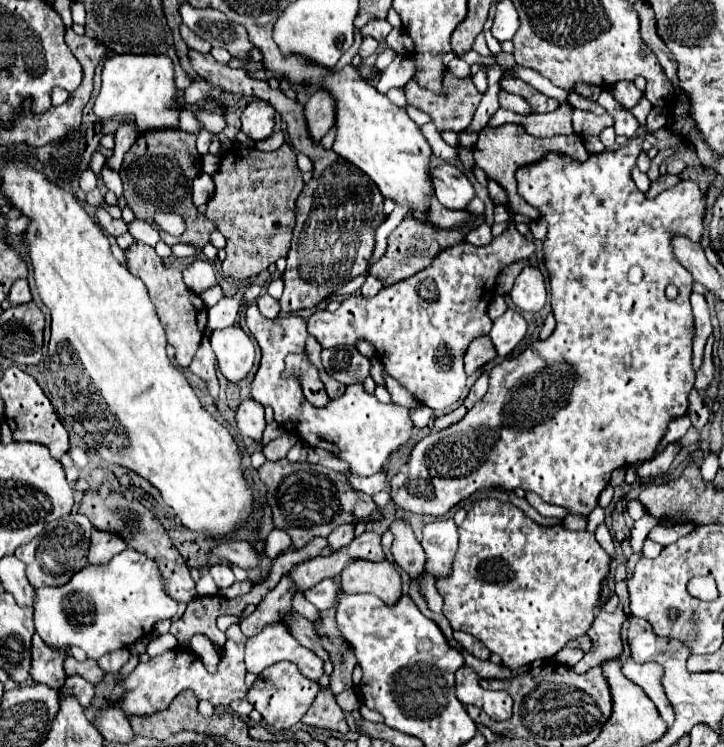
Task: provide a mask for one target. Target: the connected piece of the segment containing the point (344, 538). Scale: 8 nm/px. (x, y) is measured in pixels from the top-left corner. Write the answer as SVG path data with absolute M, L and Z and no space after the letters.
M347 523L347 525L343 525L343 527L335 527L335 531L327 537L329 545L333 547L333 551L337 551L337 549L341 549L343 545L351 543L351 539L355 537L353 531L355 531L355 523Z

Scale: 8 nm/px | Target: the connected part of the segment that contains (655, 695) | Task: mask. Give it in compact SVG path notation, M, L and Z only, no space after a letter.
M629 659L629 661L623 663L623 675L645 691L645 695L655 703L655 707L657 707L661 719L665 721L665 725L671 727L671 723L675 719L675 713L673 713L673 707L671 707L671 703L665 697L663 687L661 687L663 669L657 663L639 665L633 659Z

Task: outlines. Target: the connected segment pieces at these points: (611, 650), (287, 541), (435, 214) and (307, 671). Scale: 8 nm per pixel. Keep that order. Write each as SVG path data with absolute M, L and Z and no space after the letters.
M626 581L616 583L615 594L619 597L619 605L615 613L607 613L607 611L599 611L599 615L595 617L593 625L589 627L587 635L591 637L591 651L585 653L585 657L581 659L573 667L575 673L585 673L591 667L601 665L605 659L617 659L623 651L623 643L621 643L621 625L623 621L631 615L629 608L629 592L627 590Z
M271 531L269 537L263 541L261 555L269 557L269 559L275 559L281 551L285 551L289 547L291 547L291 537L287 537L285 531Z
M431 195L429 199L429 209L425 213L425 217L437 225L437 227L457 227L457 225L463 225L465 221L471 219L471 215L467 211L451 211L451 209L445 209L437 199L435 195Z
M271 623L259 635L247 639L245 643L245 665L251 673L261 673L265 667L277 661L291 661L299 671L317 681L323 671L323 659L313 651L299 645L299 641L287 631L287 623Z

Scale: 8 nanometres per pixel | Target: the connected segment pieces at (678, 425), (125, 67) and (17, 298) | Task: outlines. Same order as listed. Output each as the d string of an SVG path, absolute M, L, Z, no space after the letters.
M687 415L679 417L679 419L673 419L673 421L669 423L669 429L667 429L665 437L661 439L661 445L657 447L657 451L655 451L655 453L658 454L660 451L663 451L663 447L667 447L667 445L675 443L677 439L681 439L689 427L691 427L691 421L689 421L689 417L687 417Z
M111 55L101 73L101 93L95 101L99 119L121 115L133 117L141 131L177 127L179 109L175 109L177 87L173 81L173 63L167 55Z
M27 279L15 281L15 285L11 287L11 293L9 293L9 301L11 301L11 305L25 305L31 301L31 291L27 285Z

